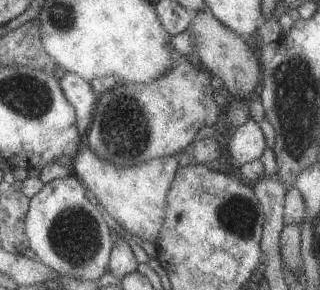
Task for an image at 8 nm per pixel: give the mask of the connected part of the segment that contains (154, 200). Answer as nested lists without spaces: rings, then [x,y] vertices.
[[[82,140],[82,145],[76,152],[76,155],[71,159],[71,163],[73,165],[72,174],[74,174],[84,184],[84,186],[87,189],[89,189],[92,194],[94,194],[99,204],[118,222],[121,232],[124,232],[124,233],[129,232],[131,234],[131,237],[133,237],[138,242],[147,241],[147,242],[152,242],[153,244],[155,244],[156,238],[158,237],[160,228],[162,227],[162,224],[164,221],[166,196],[167,196],[168,190],[170,189],[173,177],[175,176],[175,173],[177,172],[177,169],[178,169],[176,157],[175,156],[159,157],[156,159],[148,160],[147,162],[136,164],[135,166],[116,167],[115,165],[112,165],[111,163],[108,163],[107,161],[104,161],[103,159],[96,157],[95,153],[91,152],[91,150],[89,150],[89,147],[87,147],[86,144],[83,144],[83,143],[84,143],[84,140]]]

